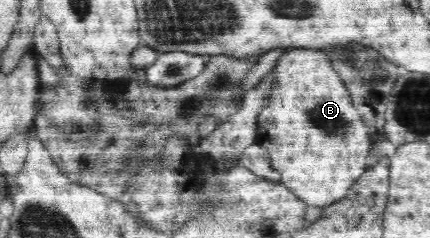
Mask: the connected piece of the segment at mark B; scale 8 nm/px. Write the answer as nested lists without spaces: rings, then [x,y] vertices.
[[[287,49],[280,54],[271,74],[272,86],[265,92],[264,106],[257,116],[257,142],[269,150],[273,168],[281,174],[281,182],[309,206],[330,205],[346,198],[347,192],[366,171],[365,158],[372,146],[369,132],[351,105],[347,89],[331,69],[326,54],[317,50]]]

